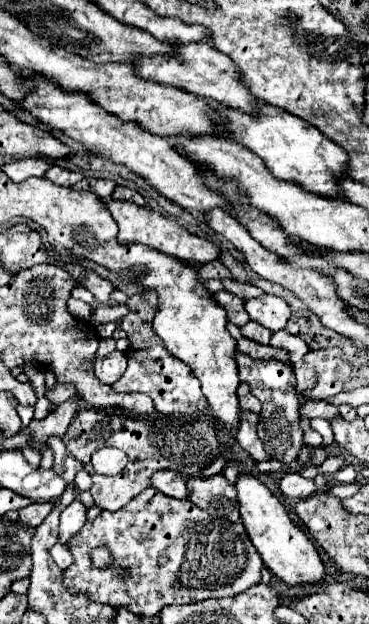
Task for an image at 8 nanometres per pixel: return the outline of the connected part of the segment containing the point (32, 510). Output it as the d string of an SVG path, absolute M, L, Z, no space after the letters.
M41 503L41 505L27 505L19 511L19 521L21 525L31 525L31 527L39 527L45 517L51 513L53 505L51 503Z

